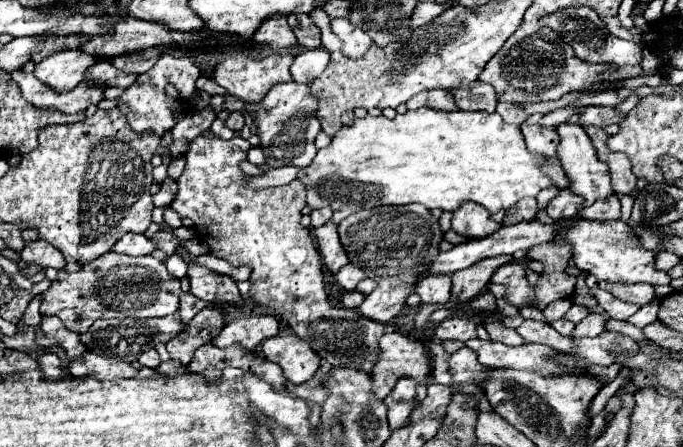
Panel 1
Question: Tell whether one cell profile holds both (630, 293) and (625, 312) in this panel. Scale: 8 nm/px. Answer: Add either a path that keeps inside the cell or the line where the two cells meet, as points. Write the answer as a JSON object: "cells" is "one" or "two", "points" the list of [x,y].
{"cells":"two","points":[[590,290],[596,288],[604,289],[609,291],[618,300],[634,303],[634,306],[639,306],[640,308]]}

